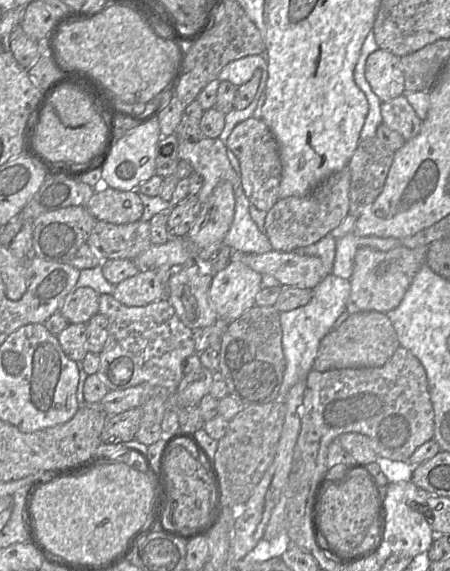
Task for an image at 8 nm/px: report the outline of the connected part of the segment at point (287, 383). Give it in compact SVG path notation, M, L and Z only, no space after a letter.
M328 274L312 290L310 301L293 310L280 313L282 327L282 348L286 360L283 382L280 388L280 400L285 402L289 390L302 379L306 379L312 370L322 338L333 330L333 324L346 311L346 303L350 295L348 279Z

